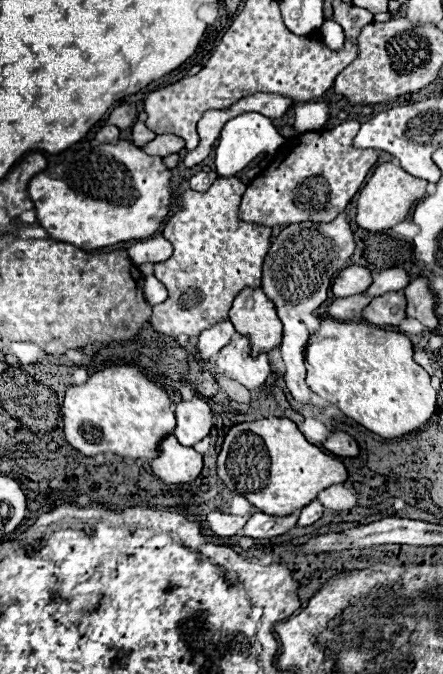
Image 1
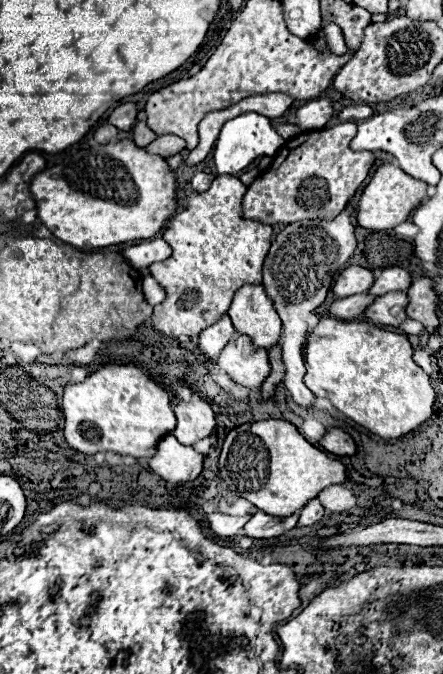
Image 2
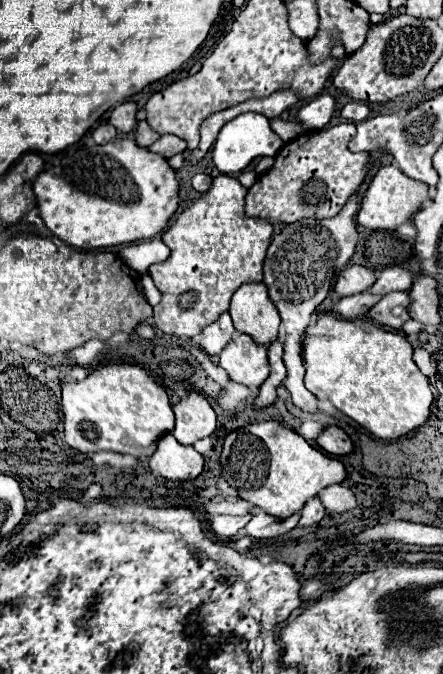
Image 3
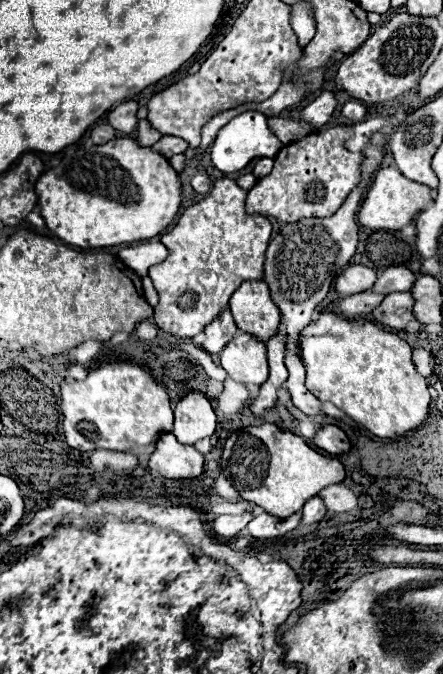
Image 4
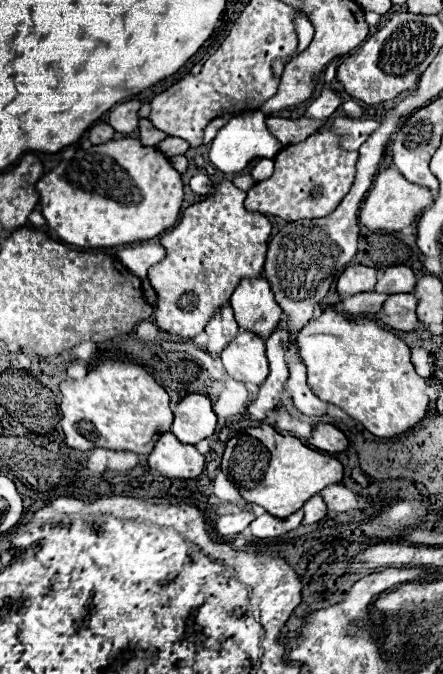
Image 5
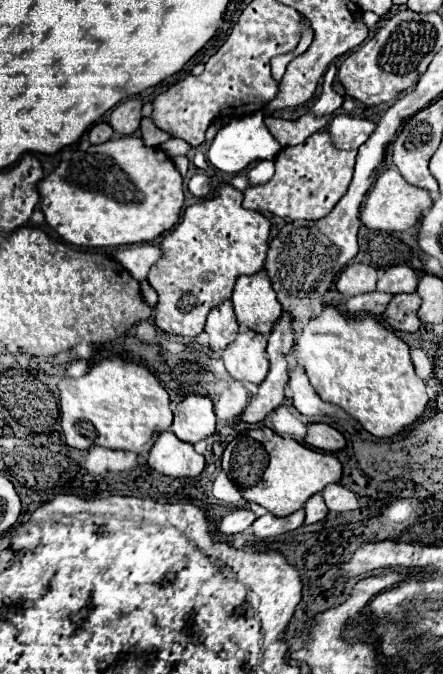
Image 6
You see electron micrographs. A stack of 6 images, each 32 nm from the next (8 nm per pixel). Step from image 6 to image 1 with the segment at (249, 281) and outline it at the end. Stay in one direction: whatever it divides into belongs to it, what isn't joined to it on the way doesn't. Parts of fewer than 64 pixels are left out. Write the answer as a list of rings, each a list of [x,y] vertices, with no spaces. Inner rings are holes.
[[[246,288],[236,296],[230,310],[230,322],[238,334],[250,338],[252,356],[280,346],[282,322],[278,320],[276,308],[264,296],[262,288]]]

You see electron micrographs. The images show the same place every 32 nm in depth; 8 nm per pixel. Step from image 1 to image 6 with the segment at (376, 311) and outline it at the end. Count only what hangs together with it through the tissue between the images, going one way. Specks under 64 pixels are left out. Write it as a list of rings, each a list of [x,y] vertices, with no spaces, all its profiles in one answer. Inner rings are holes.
[[[396,294],[388,302],[386,310],[380,314],[384,322],[388,322],[392,328],[402,332],[416,332],[420,328],[420,320],[416,316],[420,298],[416,294]]]

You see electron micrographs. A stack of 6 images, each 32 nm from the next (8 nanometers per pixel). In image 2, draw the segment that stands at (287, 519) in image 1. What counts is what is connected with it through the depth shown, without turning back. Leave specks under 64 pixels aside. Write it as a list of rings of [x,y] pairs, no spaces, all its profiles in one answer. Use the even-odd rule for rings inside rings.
[[[258,512],[244,526],[244,536],[250,536],[250,538],[276,538],[276,536],[292,530],[296,526],[296,522],[298,522],[298,512],[294,512],[292,516],[286,516],[286,518],[268,516],[264,512]]]

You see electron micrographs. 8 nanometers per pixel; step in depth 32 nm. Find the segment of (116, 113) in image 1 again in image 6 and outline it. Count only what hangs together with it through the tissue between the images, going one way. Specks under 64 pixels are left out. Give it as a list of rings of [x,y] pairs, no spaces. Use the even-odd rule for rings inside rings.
[[[128,100],[124,104],[120,104],[112,114],[110,114],[110,126],[116,132],[122,134],[132,134],[138,130],[140,126],[140,110],[142,110],[142,102],[140,100]]]

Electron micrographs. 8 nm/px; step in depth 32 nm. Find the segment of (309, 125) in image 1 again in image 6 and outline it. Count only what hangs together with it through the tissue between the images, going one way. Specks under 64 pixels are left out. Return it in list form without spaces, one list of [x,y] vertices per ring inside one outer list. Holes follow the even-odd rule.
[[[324,88],[320,98],[314,102],[314,106],[308,112],[314,116],[326,116],[326,114],[332,114],[340,106],[342,106],[342,96],[336,94],[332,88]]]

